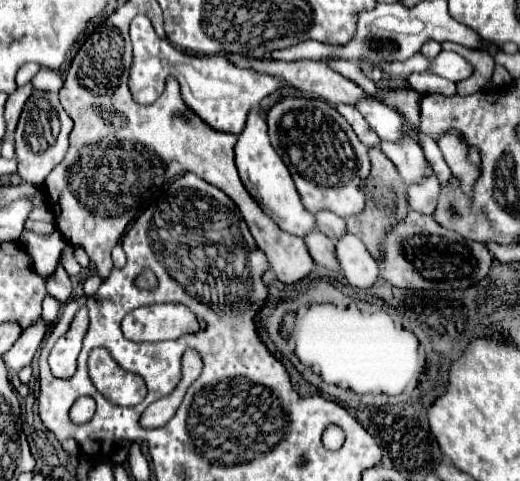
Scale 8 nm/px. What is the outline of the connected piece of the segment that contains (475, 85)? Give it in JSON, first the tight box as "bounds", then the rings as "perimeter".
{"bounds":[442,41,494,95],"perimeter":[[[450,41],[442,43],[442,47],[444,47],[446,51],[454,51],[454,53],[458,53],[458,55],[462,55],[462,57],[474,67],[472,75],[470,75],[466,81],[462,81],[462,83],[466,83],[466,87],[460,89],[460,95],[476,93],[476,91],[480,91],[480,89],[490,81],[492,69],[494,69],[494,59],[492,59],[486,51],[468,49],[468,47],[464,47],[464,45],[456,45],[456,43],[450,43]]]}

